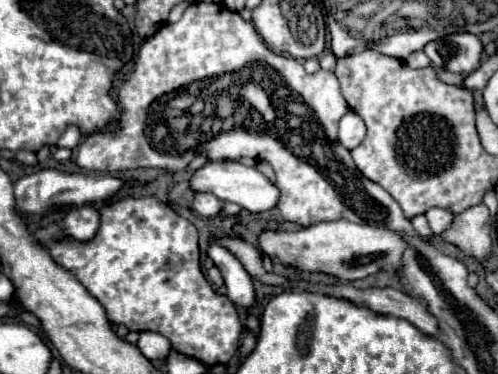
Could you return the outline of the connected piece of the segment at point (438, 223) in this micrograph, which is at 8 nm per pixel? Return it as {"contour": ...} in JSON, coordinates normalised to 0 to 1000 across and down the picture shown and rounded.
{"contour":[[[871,553],[871,559],[855,564],[855,586],[863,596],[867,623],[888,628],[904,607],[904,596],[912,591],[912,570],[896,564],[896,559],[884,559],[884,553]]]}

